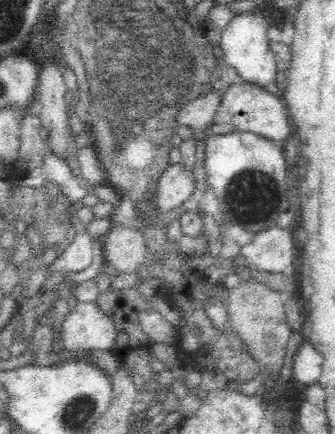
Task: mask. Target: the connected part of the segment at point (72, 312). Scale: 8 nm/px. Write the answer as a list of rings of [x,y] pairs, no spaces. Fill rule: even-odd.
[[[79,302],[65,314],[60,333],[64,351],[81,353],[81,350],[112,350],[118,332],[96,303]]]

